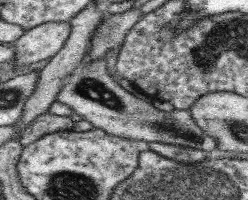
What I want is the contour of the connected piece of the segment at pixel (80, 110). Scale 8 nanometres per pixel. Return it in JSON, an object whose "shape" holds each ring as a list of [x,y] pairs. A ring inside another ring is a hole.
{"shape":[[[97,59],[86,64],[80,72],[74,72],[69,82],[60,89],[55,99],[58,104],[66,104],[74,114],[87,120],[94,127],[108,134],[127,139],[177,144],[197,148],[211,154],[217,150],[217,140],[200,128],[190,114],[190,110],[162,112],[152,106],[151,99],[143,97],[135,90],[126,91],[106,71],[106,60]]]}

